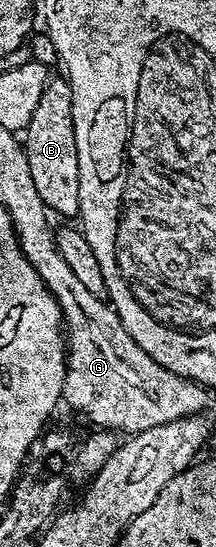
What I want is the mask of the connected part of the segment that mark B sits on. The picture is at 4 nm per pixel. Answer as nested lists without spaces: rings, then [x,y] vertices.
[[[66,78],[48,79],[44,93],[34,107],[25,129],[25,151],[29,170],[33,173],[33,186],[41,194],[41,202],[59,216],[79,215],[79,163],[77,138],[73,126],[73,90]]]

